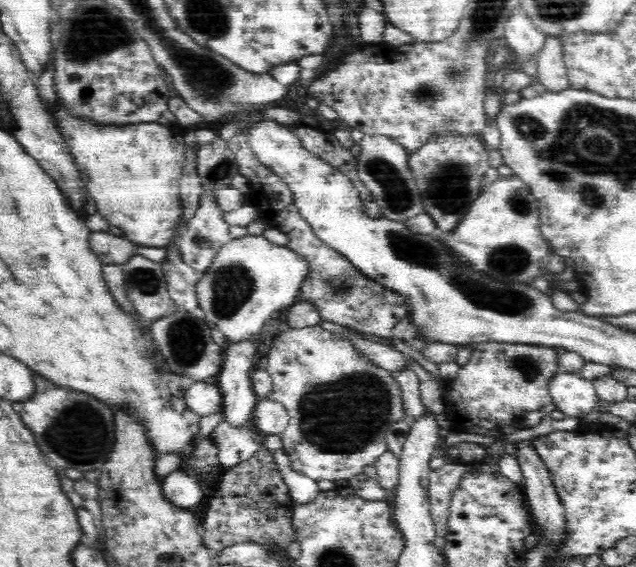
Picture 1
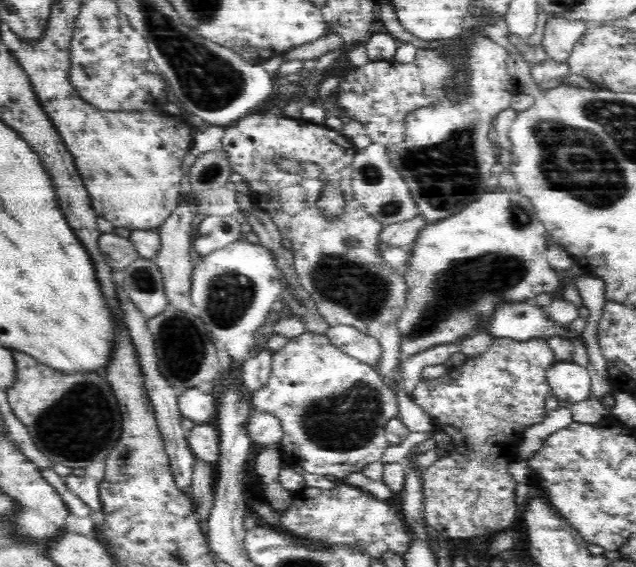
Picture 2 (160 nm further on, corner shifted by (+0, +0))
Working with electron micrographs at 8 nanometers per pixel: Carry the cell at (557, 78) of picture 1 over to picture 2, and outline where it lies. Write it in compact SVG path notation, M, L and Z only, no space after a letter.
M552 16L543 32L541 46L548 54L549 60L564 63L586 30L587 23L580 20L562 20Z

